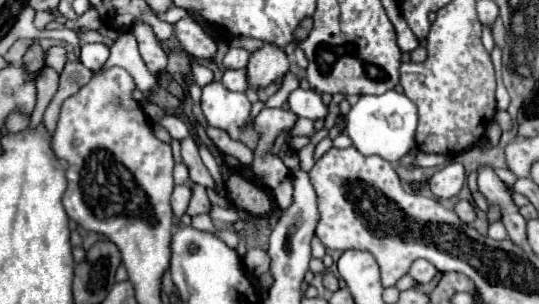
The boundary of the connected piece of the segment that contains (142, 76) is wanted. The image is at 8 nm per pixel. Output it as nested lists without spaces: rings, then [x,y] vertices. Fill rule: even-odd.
[[[124,32],[111,46],[110,56],[103,66],[103,70],[113,65],[122,66],[127,72],[131,73],[138,90],[150,90],[156,84],[154,76],[148,74],[142,58],[138,54],[136,38],[134,38],[132,32]]]

